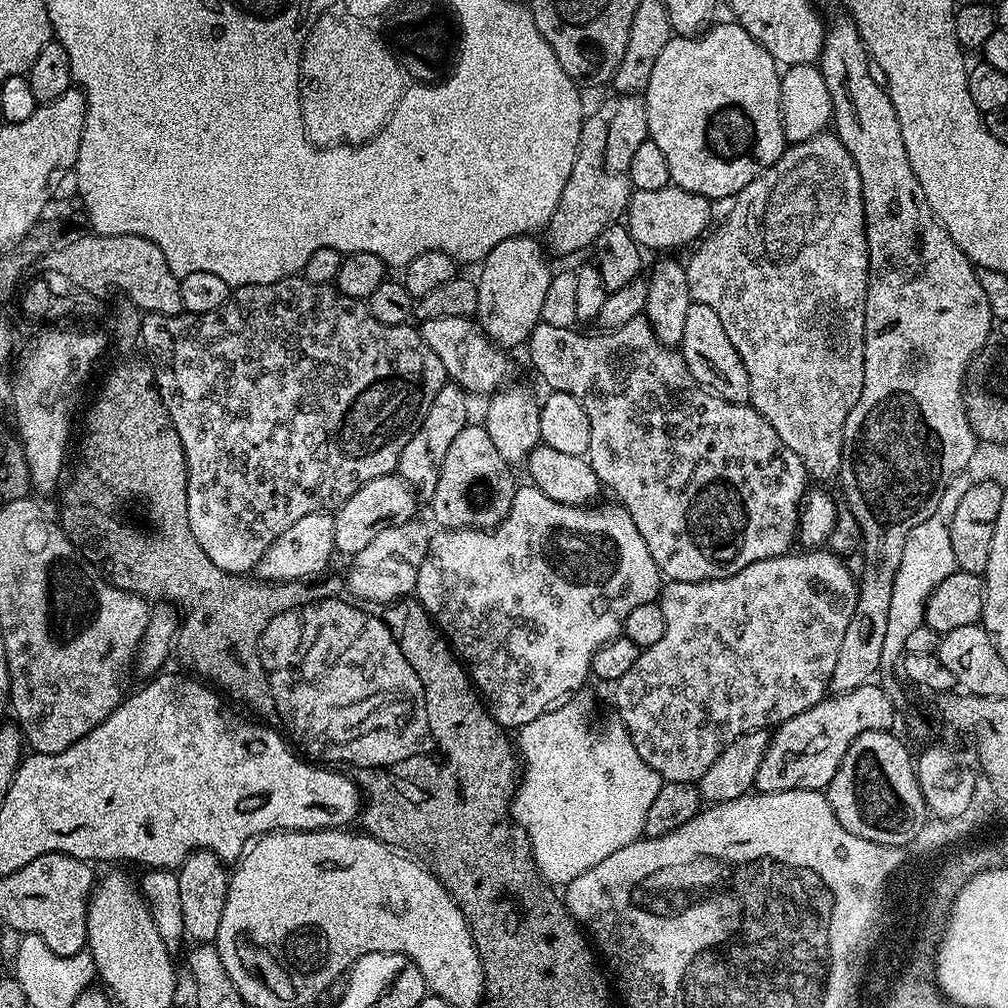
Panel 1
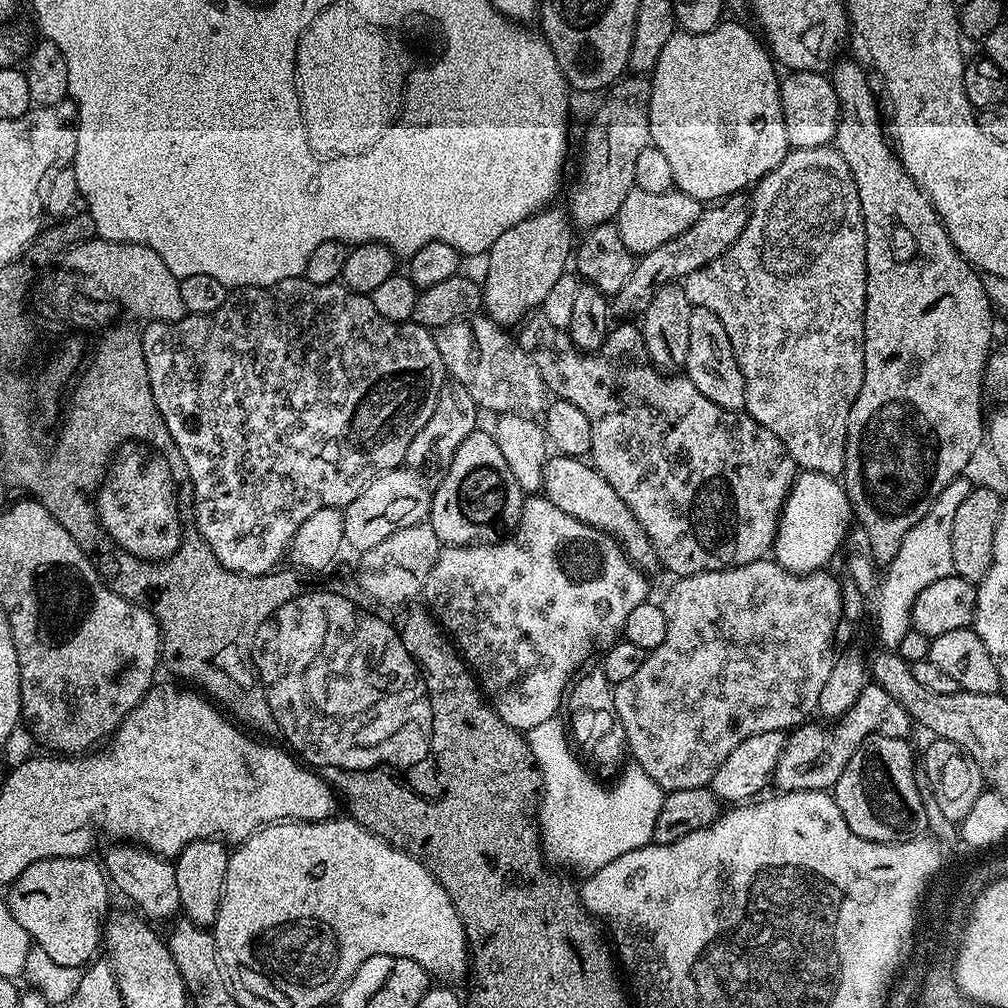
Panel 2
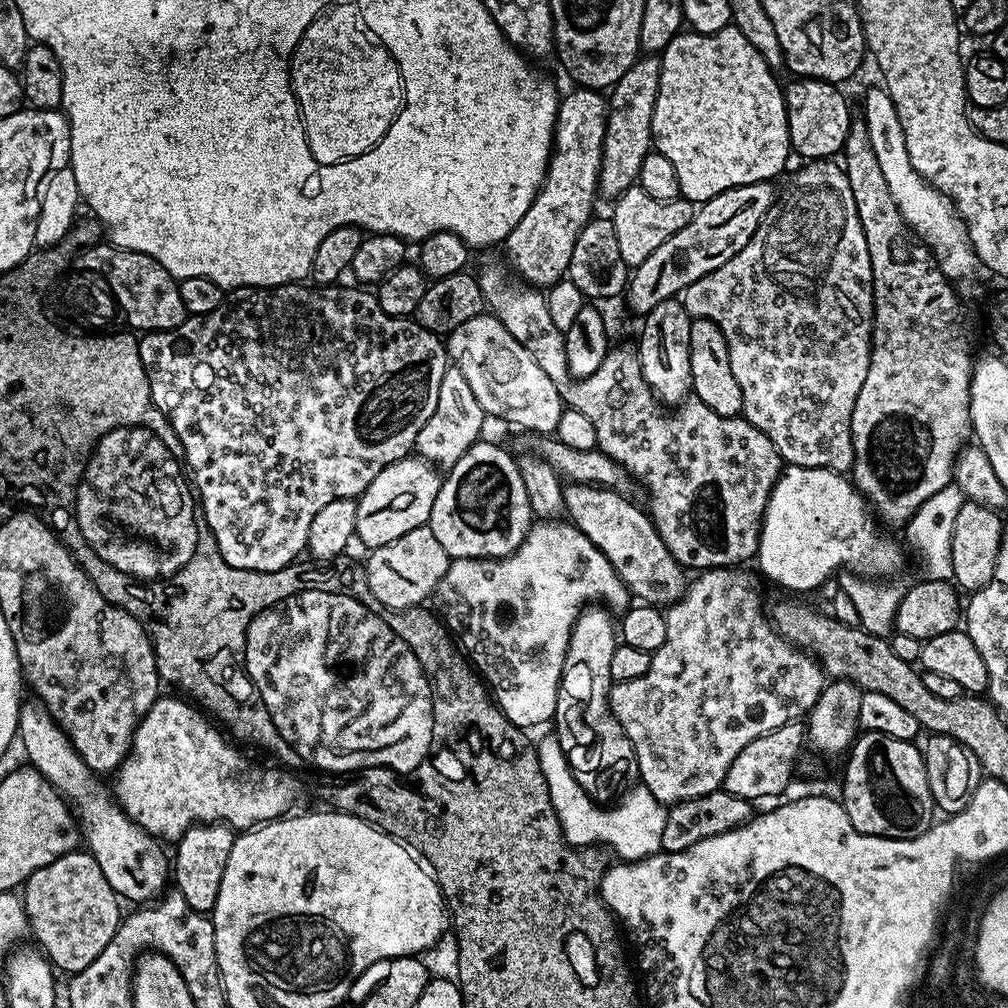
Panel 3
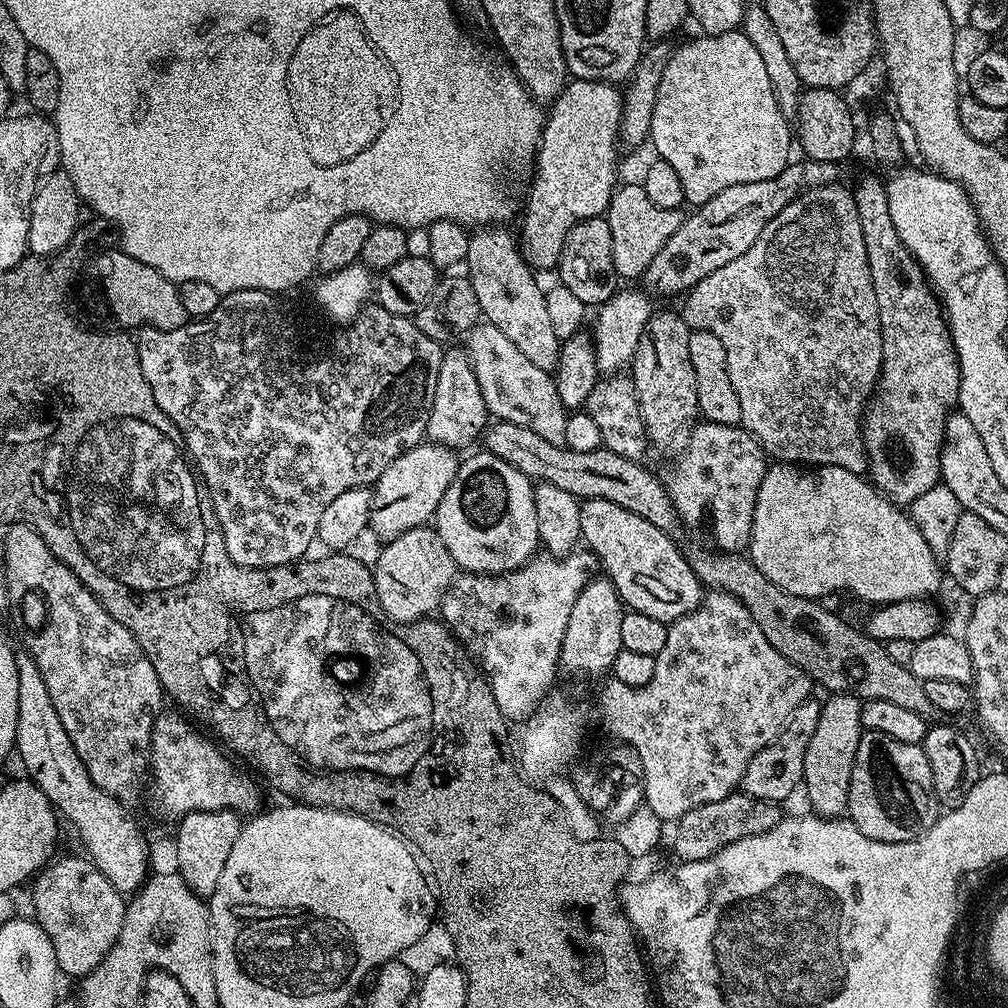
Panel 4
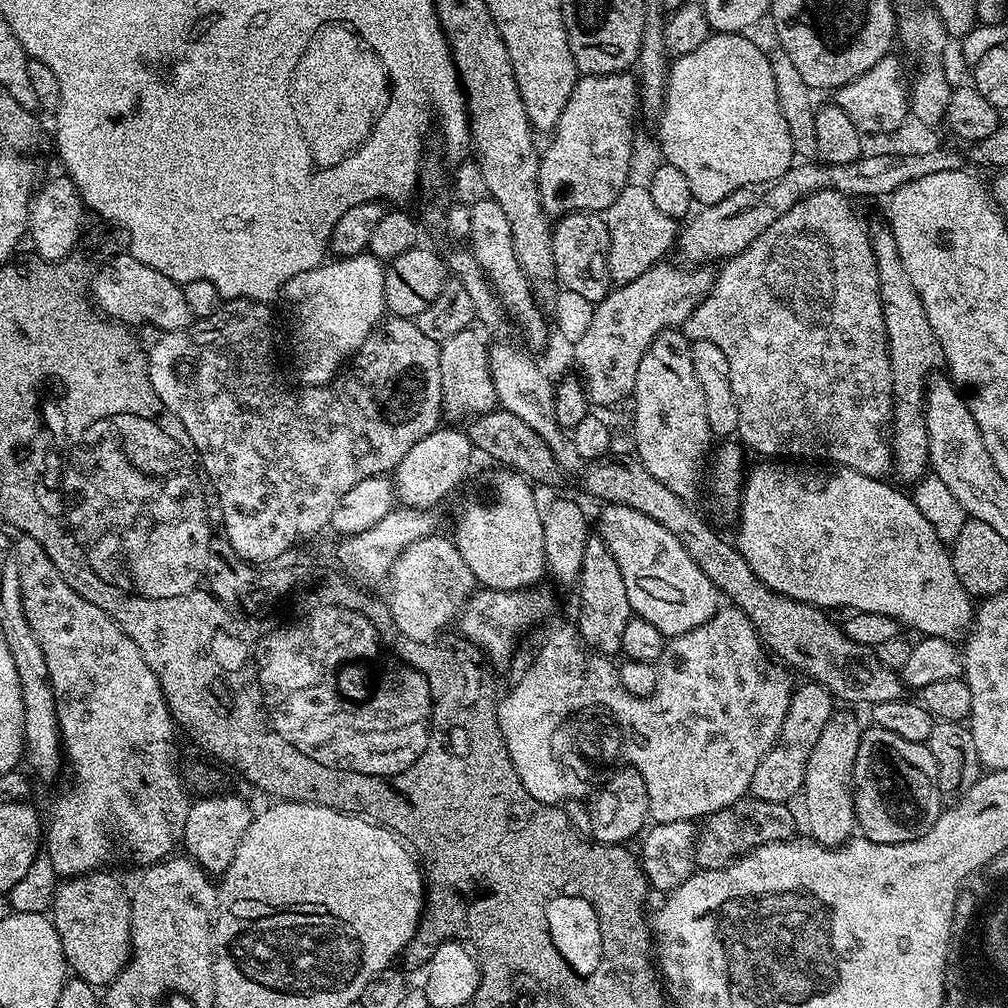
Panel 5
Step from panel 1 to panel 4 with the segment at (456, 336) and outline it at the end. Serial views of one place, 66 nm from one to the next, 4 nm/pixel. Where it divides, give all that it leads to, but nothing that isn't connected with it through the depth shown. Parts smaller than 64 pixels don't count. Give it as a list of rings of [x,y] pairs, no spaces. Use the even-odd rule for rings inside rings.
[[[477,324],[469,332],[468,339],[470,340],[466,343],[466,350],[489,415],[497,421],[510,421],[518,426],[526,426],[551,445],[564,447],[568,416],[561,399],[558,398],[555,377],[530,361],[510,338],[493,324]]]

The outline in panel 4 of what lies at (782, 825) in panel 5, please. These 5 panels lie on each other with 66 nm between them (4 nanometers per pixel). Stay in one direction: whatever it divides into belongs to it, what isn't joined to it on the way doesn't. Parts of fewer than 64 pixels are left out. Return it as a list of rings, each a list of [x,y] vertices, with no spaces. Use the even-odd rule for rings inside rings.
[[[742,790],[731,792],[726,798],[718,798],[718,802],[706,802],[706,806],[694,806],[686,815],[675,821],[676,841],[672,848],[680,855],[681,861],[686,860],[705,860],[710,858],[718,850],[730,846],[730,842],[738,842],[747,836],[762,834],[770,830],[782,818],[781,805],[771,800],[756,800],[753,796],[747,796]]]

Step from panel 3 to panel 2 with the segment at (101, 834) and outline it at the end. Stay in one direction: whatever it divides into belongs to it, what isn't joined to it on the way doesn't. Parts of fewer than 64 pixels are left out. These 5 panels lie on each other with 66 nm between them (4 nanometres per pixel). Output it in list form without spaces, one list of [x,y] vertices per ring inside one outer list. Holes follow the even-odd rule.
[[[116,842],[112,849],[102,859],[105,873],[110,874],[111,883],[124,896],[129,896],[138,909],[139,915],[149,921],[171,921],[180,912],[180,899],[178,898],[178,874],[175,863],[171,859],[157,856],[147,848],[139,847],[131,842]]]

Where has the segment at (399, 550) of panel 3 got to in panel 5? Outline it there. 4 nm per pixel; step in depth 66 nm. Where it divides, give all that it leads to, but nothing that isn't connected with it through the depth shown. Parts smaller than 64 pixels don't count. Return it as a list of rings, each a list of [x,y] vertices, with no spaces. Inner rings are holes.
[[[433,534],[416,540],[398,554],[388,571],[386,603],[392,615],[392,624],[406,638],[423,644],[435,641],[448,623],[457,619],[458,613],[477,587],[470,566],[462,562],[455,543],[447,535]]]

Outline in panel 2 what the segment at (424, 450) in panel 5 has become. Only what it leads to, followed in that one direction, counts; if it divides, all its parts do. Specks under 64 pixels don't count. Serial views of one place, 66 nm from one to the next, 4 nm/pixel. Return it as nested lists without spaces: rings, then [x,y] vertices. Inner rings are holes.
[[[407,466],[383,472],[371,480],[362,494],[358,494],[358,498],[354,498],[354,502],[343,509],[345,545],[349,549],[357,548],[357,553],[363,554],[378,546],[378,542],[386,542],[390,534],[427,521],[432,511],[433,489],[427,488],[424,483],[425,477]]]

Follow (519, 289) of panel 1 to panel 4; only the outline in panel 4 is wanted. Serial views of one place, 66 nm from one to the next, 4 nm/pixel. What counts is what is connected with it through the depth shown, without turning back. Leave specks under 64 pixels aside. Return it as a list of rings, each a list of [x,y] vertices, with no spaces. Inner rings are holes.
[[[575,78],[569,79],[564,89],[551,101],[546,112],[544,131],[540,133],[540,147],[534,157],[536,173],[532,176],[532,189],[528,192],[528,214],[524,218],[524,229],[518,232],[524,258],[533,269],[555,269],[560,262],[566,234],[570,234],[573,226],[580,220],[607,213],[612,194],[618,187],[616,148],[620,139],[623,105],[624,97],[617,85]]]

